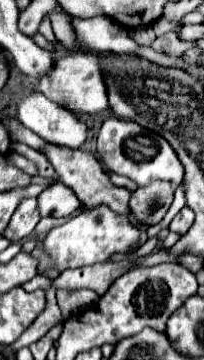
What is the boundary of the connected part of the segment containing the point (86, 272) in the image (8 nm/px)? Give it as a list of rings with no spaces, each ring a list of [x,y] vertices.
[[[131,259],[123,261],[109,261],[105,265],[93,265],[93,267],[81,267],[81,269],[67,269],[59,273],[59,277],[49,279],[45,275],[35,275],[27,285],[23,285],[25,291],[35,289],[55,289],[55,291],[77,291],[77,289],[93,289],[99,295],[103,295],[109,285],[121,277],[127,271],[127,265],[133,263]]]

